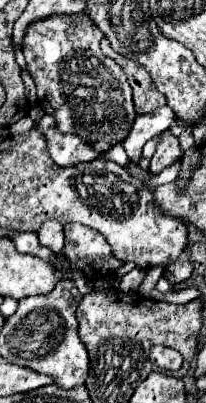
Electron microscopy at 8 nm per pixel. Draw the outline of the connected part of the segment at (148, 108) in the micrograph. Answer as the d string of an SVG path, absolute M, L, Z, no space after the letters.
M106 37L102 39L102 53L106 57L112 57L118 65L122 65L124 73L128 75L128 81L134 89L134 107L136 113L152 113L154 109L166 105L166 97L162 97L162 93L154 87L150 75L146 73L146 69L142 65L138 65L136 61L130 61L126 57L122 57L120 53L116 53L110 43L106 41Z

